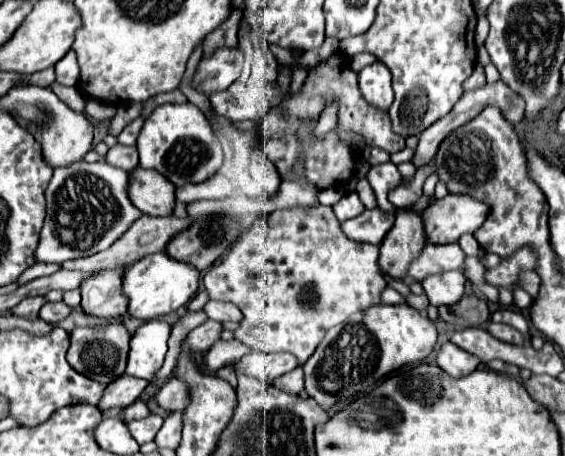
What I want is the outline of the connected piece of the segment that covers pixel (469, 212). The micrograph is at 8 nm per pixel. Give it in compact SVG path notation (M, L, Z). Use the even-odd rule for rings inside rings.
M445 195L423 211L423 227L429 243L453 243L465 233L477 231L487 219L489 207L469 195Z

